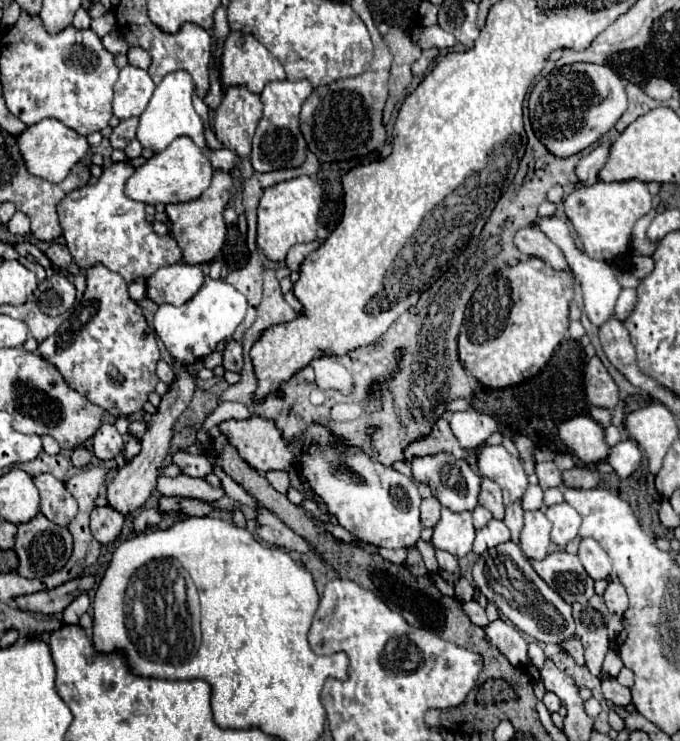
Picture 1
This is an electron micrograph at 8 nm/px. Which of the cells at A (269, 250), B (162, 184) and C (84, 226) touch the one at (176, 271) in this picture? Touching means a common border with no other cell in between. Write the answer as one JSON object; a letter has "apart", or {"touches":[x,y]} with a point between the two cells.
{"A":"apart","B":"apart","C":{"touches":[163,266]}}

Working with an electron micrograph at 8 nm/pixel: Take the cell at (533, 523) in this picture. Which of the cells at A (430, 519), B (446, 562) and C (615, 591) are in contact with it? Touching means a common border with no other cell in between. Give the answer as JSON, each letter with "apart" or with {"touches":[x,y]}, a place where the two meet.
{"A":"apart","B":"apart","C":"apart"}

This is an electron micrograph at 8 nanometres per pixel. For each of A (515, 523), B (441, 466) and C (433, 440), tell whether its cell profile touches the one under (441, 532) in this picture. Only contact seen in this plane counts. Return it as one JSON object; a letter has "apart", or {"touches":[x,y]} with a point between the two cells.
{"A":"apart","B":{"touches":[457,511]},"C":"apart"}

